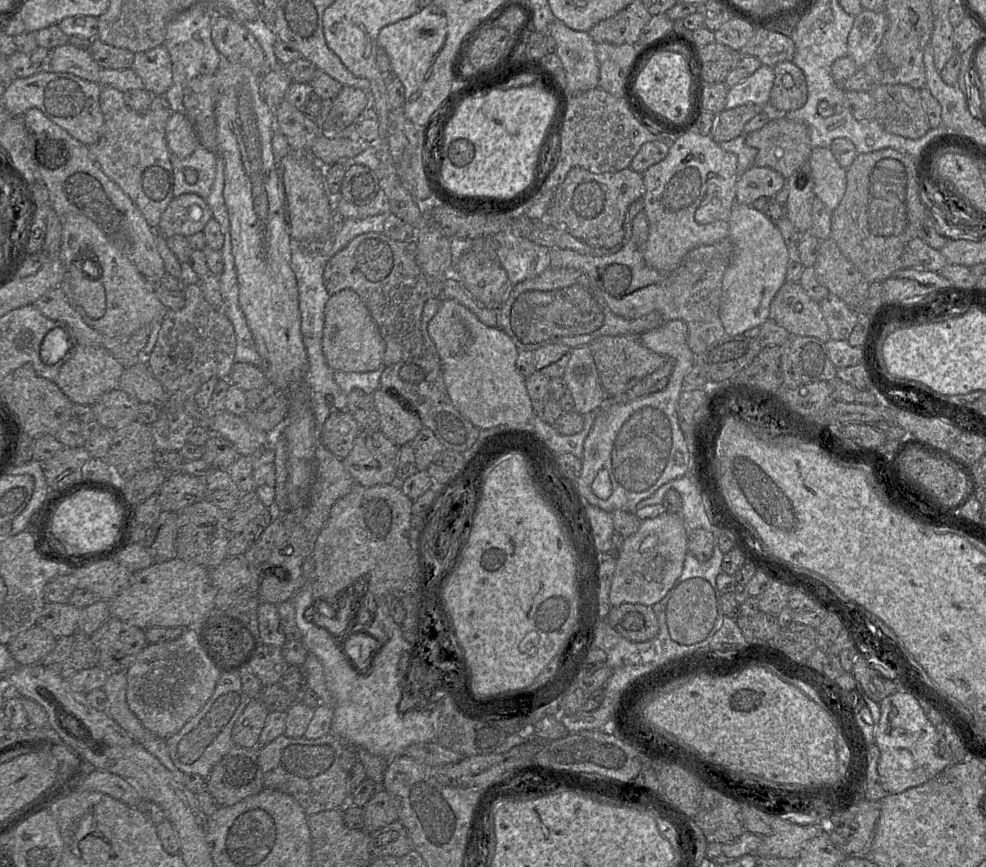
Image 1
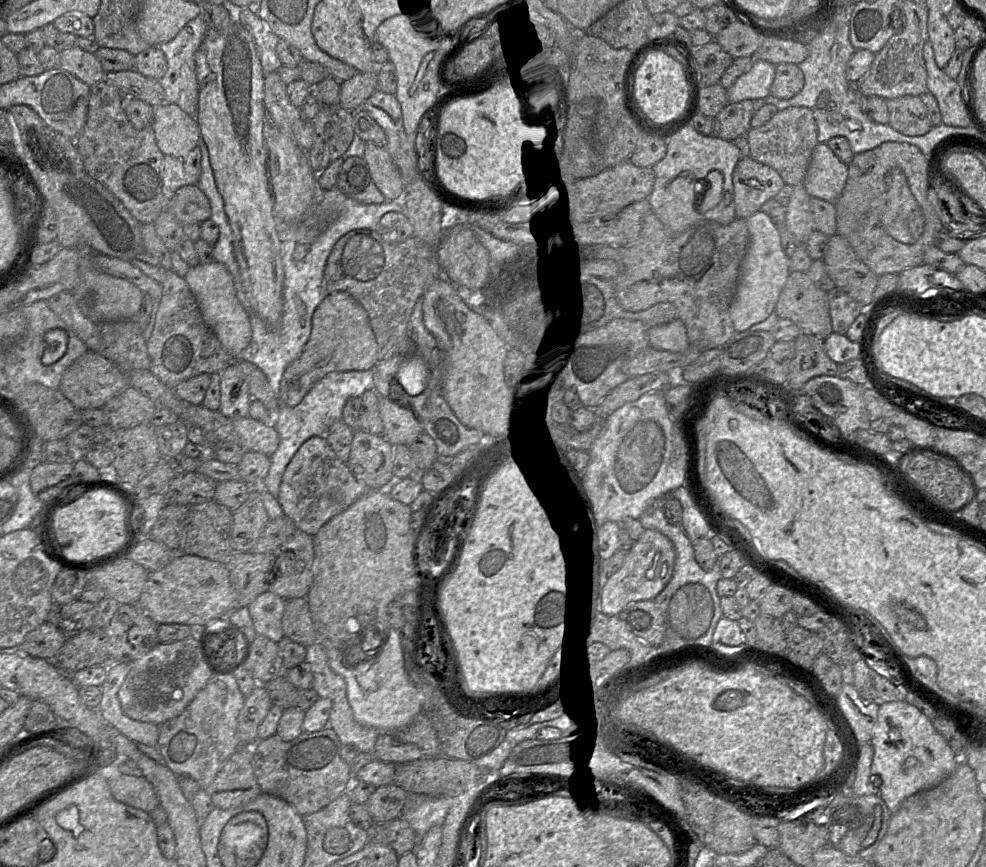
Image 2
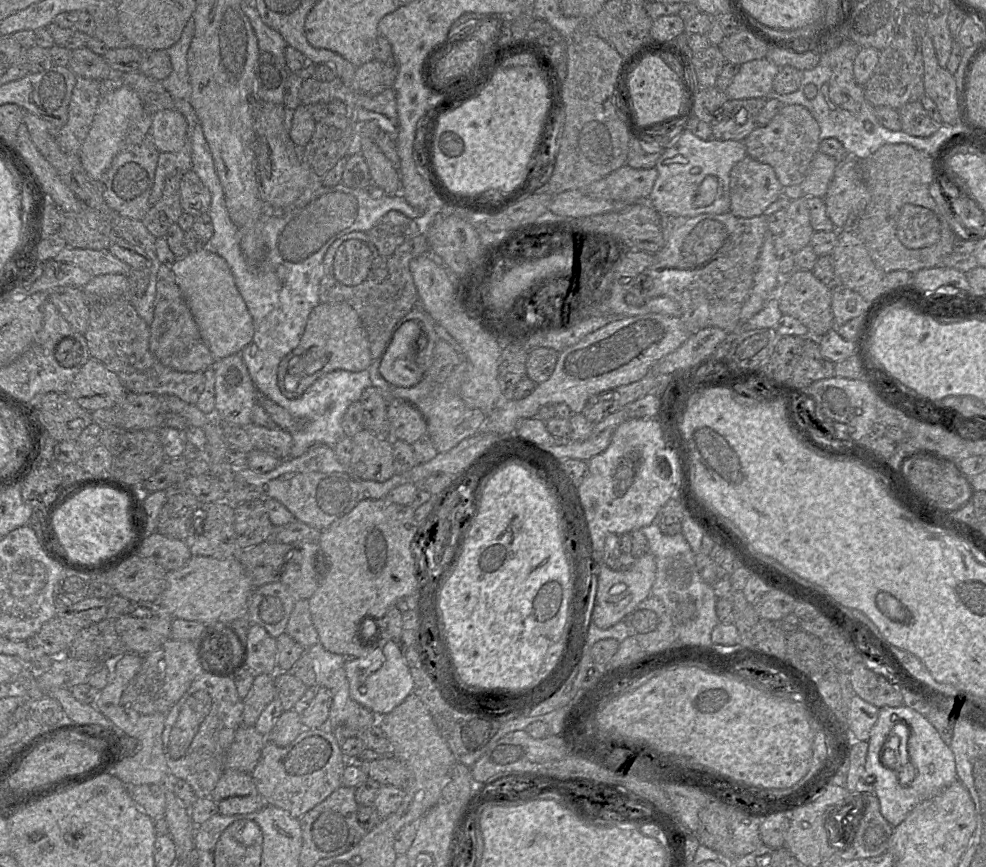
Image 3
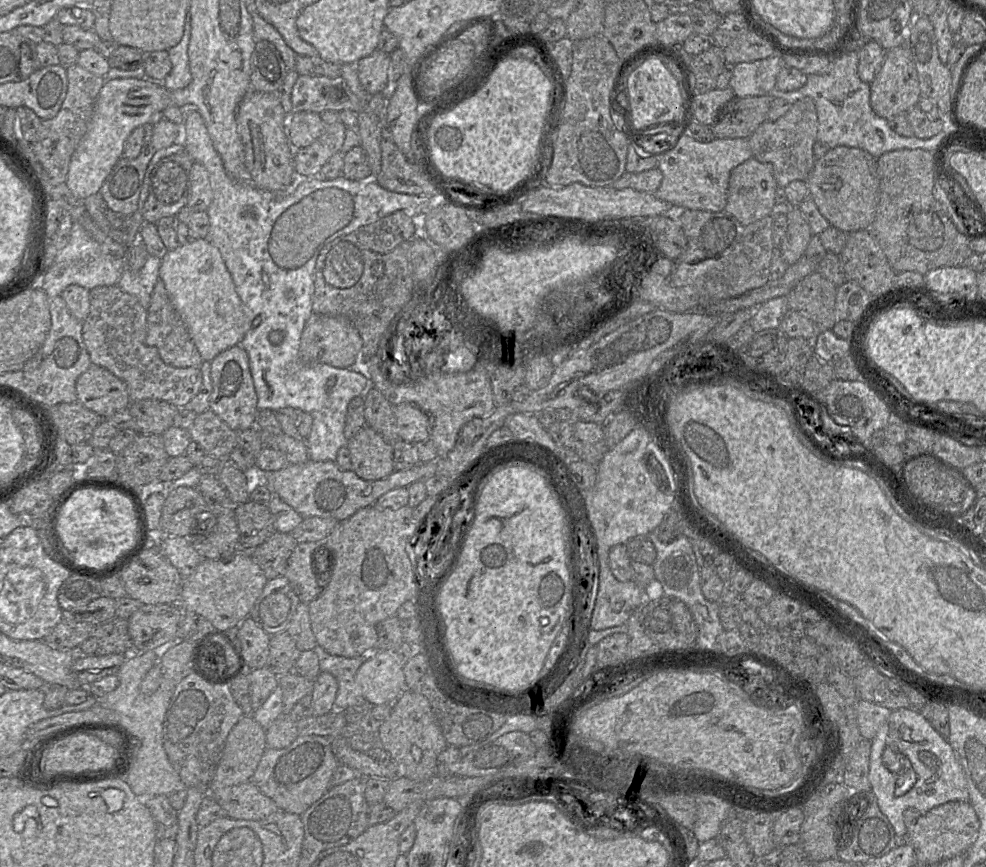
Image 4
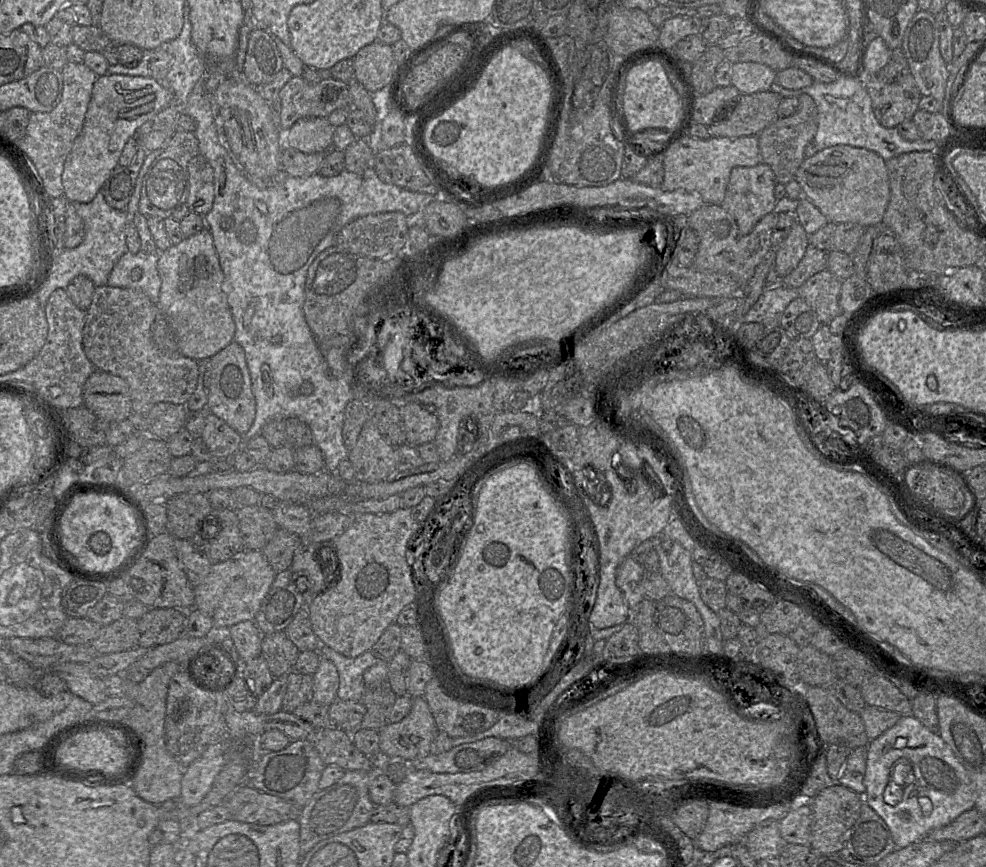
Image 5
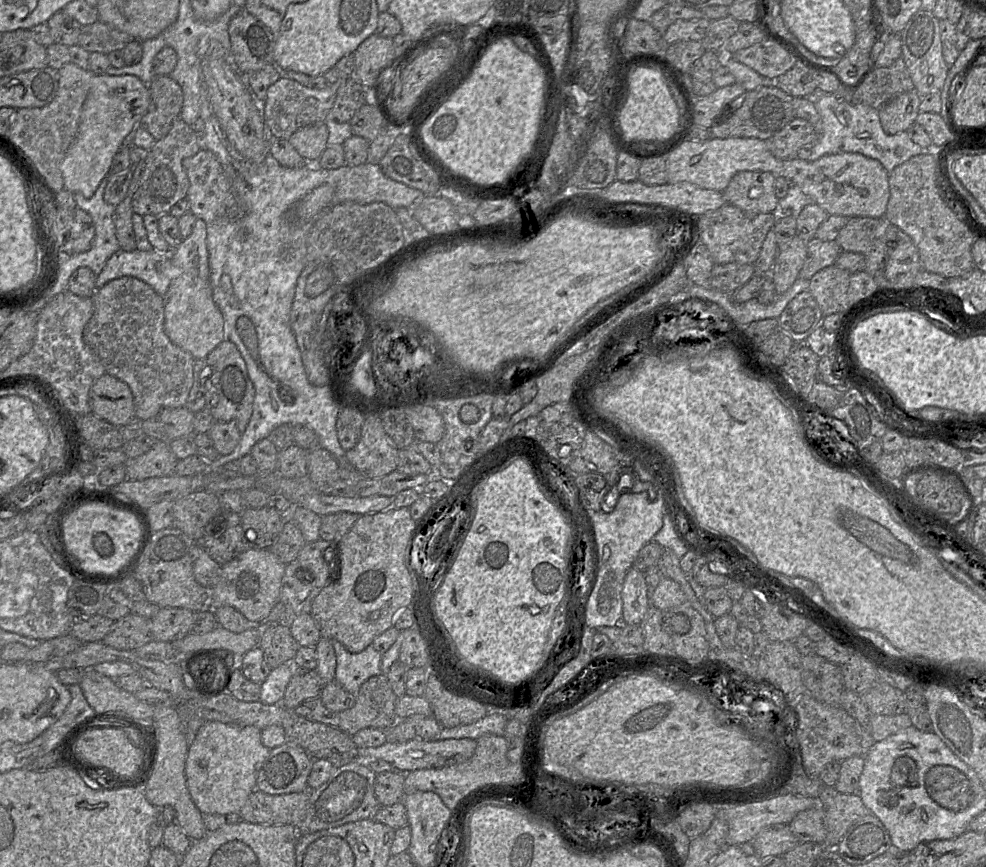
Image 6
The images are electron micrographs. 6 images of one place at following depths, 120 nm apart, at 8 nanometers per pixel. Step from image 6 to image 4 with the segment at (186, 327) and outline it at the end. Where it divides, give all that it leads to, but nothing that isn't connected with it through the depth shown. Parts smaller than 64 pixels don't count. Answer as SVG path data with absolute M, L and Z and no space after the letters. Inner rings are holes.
M207 238L170 250L161 259L159 278L164 282L169 299L179 316L185 322L192 340L203 361L211 362L217 355L235 345L240 345L252 323L245 313L245 305L236 292L235 284L218 248Z

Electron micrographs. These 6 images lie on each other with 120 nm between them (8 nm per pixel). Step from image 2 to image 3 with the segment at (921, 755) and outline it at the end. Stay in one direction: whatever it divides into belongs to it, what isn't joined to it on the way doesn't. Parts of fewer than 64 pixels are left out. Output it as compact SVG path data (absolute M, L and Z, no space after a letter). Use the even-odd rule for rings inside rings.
M905 705L900 707L884 706L879 709L879 717L871 729L868 740L869 748L865 769L868 775L875 777L874 793L879 799L881 814L894 828L904 821L917 804L941 793L958 780L956 762L950 746L943 741L926 716ZM898 725L905 725L908 728L907 751L909 760L916 769L915 779L910 785L901 785L899 772L881 762L881 751L892 732L901 739L901 730L895 732Z

